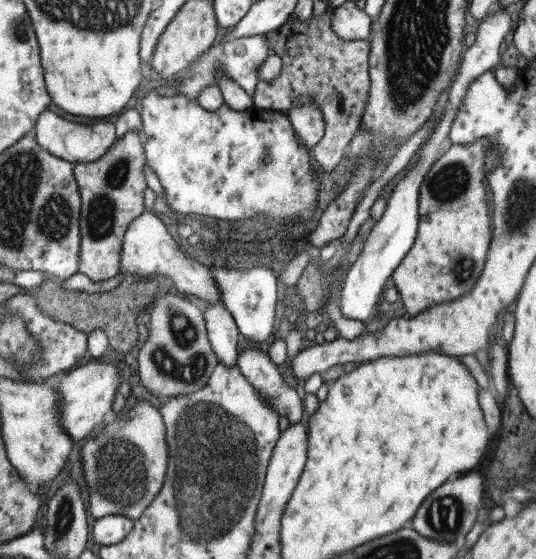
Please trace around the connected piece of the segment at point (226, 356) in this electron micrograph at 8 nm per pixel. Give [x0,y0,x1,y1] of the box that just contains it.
[203,304,239,369]

